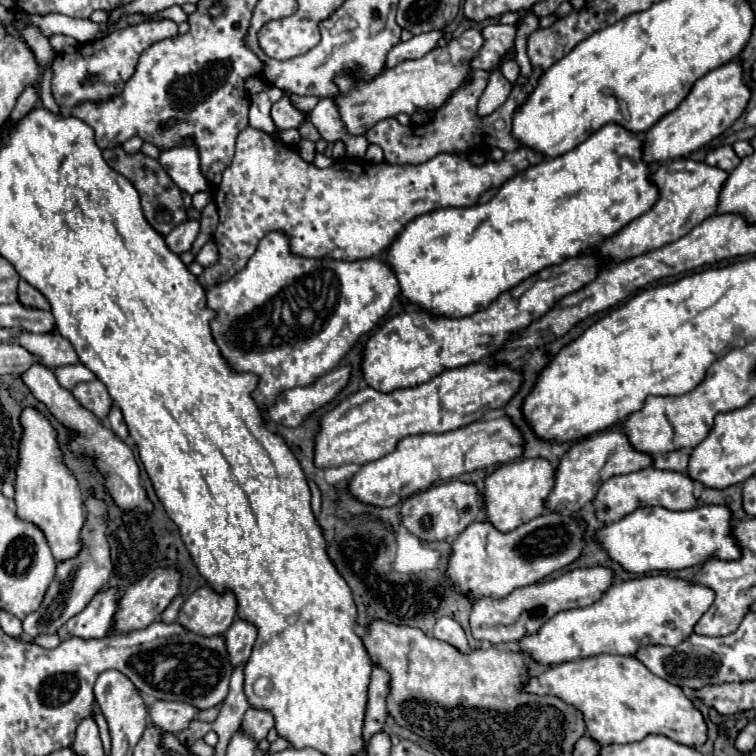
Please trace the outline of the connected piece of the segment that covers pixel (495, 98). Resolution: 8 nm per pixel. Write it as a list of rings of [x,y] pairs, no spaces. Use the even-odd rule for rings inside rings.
[[[496,68],[490,72],[488,78],[488,86],[484,90],[484,94],[480,96],[480,104],[478,104],[478,114],[480,116],[488,116],[492,114],[500,104],[504,104],[504,100],[508,98],[512,90],[512,84],[502,76],[502,72]]]

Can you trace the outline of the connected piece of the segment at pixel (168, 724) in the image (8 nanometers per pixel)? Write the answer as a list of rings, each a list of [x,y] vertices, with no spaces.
[[[156,700],[150,708],[150,720],[154,726],[178,734],[180,730],[184,730],[196,716],[196,708],[192,708],[190,704],[176,704],[170,700]]]

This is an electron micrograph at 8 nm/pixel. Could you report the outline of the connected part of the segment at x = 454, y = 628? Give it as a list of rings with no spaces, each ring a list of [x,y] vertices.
[[[444,616],[444,618],[440,618],[436,622],[436,626],[434,626],[434,638],[442,640],[442,642],[448,642],[450,646],[454,646],[456,650],[460,650],[462,654],[470,652],[464,630],[460,628],[460,624],[456,620],[452,620],[448,616]]]

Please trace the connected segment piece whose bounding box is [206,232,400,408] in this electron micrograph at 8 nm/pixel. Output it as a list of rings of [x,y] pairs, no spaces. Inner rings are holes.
[[[270,232],[260,240],[244,270],[206,292],[206,306],[216,312],[214,320],[210,320],[210,328],[228,366],[234,372],[250,372],[260,378],[252,392],[252,400],[262,408],[274,404],[276,396],[284,392],[284,388],[312,384],[316,378],[332,372],[350,346],[354,346],[362,334],[370,332],[390,310],[398,292],[396,276],[378,258],[356,262],[300,258],[292,256],[288,238],[282,232]]]

